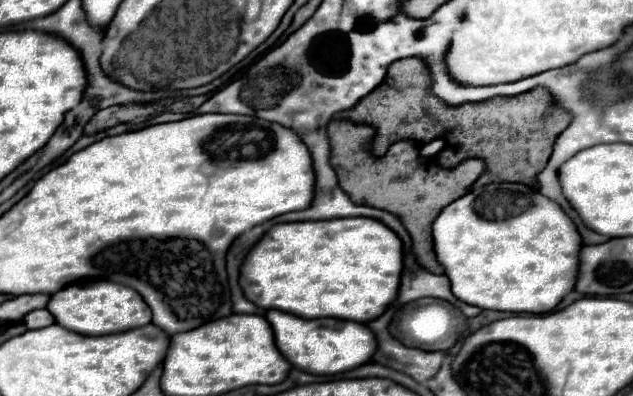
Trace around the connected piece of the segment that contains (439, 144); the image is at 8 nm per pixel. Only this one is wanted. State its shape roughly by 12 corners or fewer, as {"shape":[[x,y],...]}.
{"shape":[[436,139],[420,150],[422,157],[437,155],[445,146],[445,140]]}

